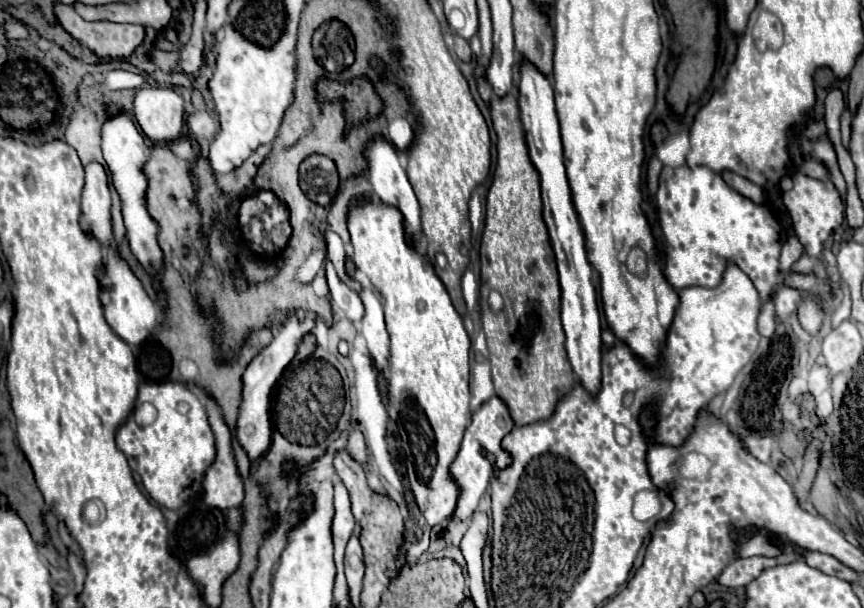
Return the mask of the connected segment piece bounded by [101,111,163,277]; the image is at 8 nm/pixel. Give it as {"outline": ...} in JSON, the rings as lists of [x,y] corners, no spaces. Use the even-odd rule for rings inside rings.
{"outline":[[[119,111],[105,119],[101,125],[101,137],[103,137],[101,141],[103,157],[113,173],[113,183],[123,203],[123,219],[125,219],[131,251],[139,259],[141,267],[151,277],[155,277],[155,273],[163,267],[163,251],[157,245],[157,225],[155,221],[151,221],[151,215],[147,213],[147,207],[143,205],[143,193],[147,191],[147,177],[143,177],[143,161],[147,161],[149,147],[145,145],[141,131],[133,123],[133,119],[127,115],[127,111]]]}

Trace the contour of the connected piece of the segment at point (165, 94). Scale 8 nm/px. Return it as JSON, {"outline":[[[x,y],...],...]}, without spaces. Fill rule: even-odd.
{"outline":[[[143,87],[135,95],[135,117],[155,143],[171,143],[183,127],[183,99],[167,87]]]}

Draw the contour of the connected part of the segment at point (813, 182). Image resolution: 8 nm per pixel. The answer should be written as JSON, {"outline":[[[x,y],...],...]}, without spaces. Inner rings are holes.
{"outline":[[[797,173],[793,177],[793,189],[783,193],[783,203],[785,203],[788,213],[791,215],[794,231],[797,233],[801,245],[803,245],[803,255],[799,257],[799,261],[793,263],[793,267],[789,271],[811,275],[815,271],[815,265],[821,259],[821,251],[825,247],[825,239],[829,239],[833,229],[843,223],[845,205],[841,201],[839,191],[835,189],[835,185],[829,179],[819,181],[819,179],[805,177],[803,173]]]}

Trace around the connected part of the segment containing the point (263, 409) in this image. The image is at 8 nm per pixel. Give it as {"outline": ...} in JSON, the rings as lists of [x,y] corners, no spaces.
{"outline":[[[291,315],[279,329],[279,333],[273,337],[273,341],[247,365],[245,373],[243,373],[243,389],[241,389],[241,405],[239,405],[239,417],[237,417],[237,429],[235,429],[235,437],[239,441],[239,445],[243,447],[243,451],[247,453],[249,461],[255,461],[257,457],[261,457],[269,443],[271,443],[271,419],[269,419],[269,393],[275,385],[275,381],[281,377],[281,373],[285,371],[285,367],[291,363],[291,359],[295,357],[297,345],[301,343],[301,337],[305,333],[309,333],[315,327],[315,321],[309,319],[307,315],[303,315],[301,319],[297,319],[295,315]]]}

